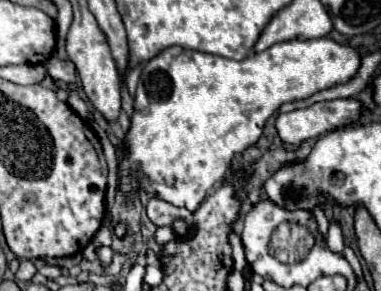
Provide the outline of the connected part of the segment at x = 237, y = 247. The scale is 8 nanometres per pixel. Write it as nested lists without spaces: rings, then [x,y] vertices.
[[[232,232],[230,234],[230,244],[232,244],[232,258],[234,258],[234,270],[242,272],[242,268],[246,266],[246,256],[244,256],[244,248],[242,248],[242,242],[240,238]]]

